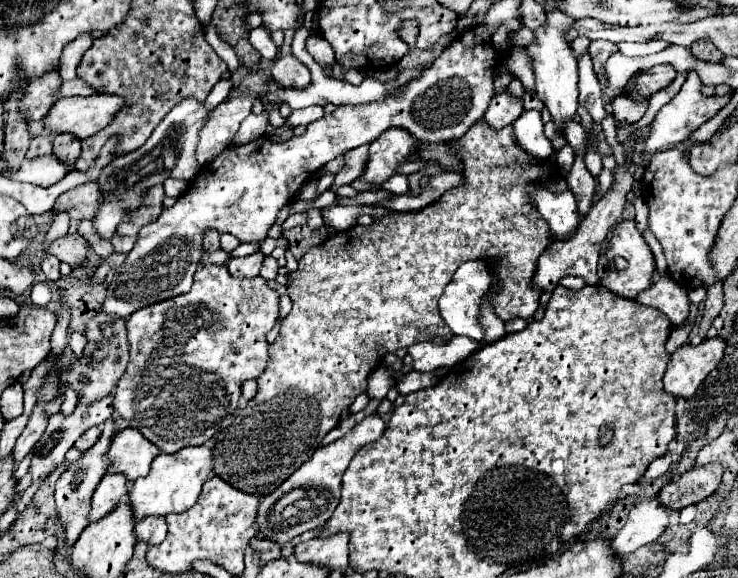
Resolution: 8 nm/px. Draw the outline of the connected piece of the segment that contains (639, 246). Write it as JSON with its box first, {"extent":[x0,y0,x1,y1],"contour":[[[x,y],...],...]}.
{"extent":[600,220,656,298],"contour":[[[620,220],[614,230],[612,230],[612,238],[610,238],[610,244],[608,244],[608,250],[606,250],[606,256],[610,260],[614,260],[616,256],[622,256],[628,260],[628,268],[626,270],[610,270],[606,278],[600,280],[602,286],[606,286],[610,292],[618,294],[618,296],[624,296],[624,298],[636,298],[638,292],[646,290],[650,286],[650,280],[652,280],[652,274],[656,272],[654,268],[654,256],[644,240],[644,236],[640,234],[640,230],[636,228],[636,222],[634,220]]]}

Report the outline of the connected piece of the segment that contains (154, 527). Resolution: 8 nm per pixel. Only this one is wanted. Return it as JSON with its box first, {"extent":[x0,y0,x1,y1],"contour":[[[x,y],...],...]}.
{"extent":[136,516,166,544],"contour":[[[146,516],[136,524],[138,540],[148,544],[160,544],[166,538],[166,518],[164,516]]]}

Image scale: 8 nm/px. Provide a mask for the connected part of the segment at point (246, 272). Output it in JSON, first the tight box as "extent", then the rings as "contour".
{"extent":[228,252,264,278],"contour":[[[254,252],[246,258],[232,258],[228,262],[228,270],[234,278],[254,278],[260,272],[262,260],[264,260],[262,252]]]}

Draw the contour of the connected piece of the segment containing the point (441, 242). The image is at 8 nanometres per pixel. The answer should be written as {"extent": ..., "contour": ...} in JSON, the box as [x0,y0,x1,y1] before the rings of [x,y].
{"extent":[214,118,564,496],"contour":[[[482,118],[478,120],[476,124],[472,124],[472,128],[458,140],[450,140],[448,142],[452,154],[464,164],[464,184],[458,186],[458,188],[452,188],[448,192],[442,194],[442,198],[418,212],[388,212],[388,216],[374,216],[374,222],[370,226],[352,226],[344,232],[336,232],[334,236],[330,236],[326,242],[322,242],[320,246],[314,246],[310,248],[304,258],[300,260],[300,268],[296,272],[288,272],[288,282],[286,282],[286,288],[288,288],[288,296],[292,300],[292,310],[290,314],[282,320],[280,324],[280,334],[276,338],[274,344],[270,344],[270,360],[268,360],[268,366],[266,370],[262,372],[262,376],[258,378],[258,394],[250,400],[250,404],[246,408],[240,410],[240,414],[236,416],[234,420],[234,426],[232,430],[228,428],[228,432],[224,430],[222,436],[216,440],[214,444],[214,472],[226,480],[228,484],[232,484],[234,488],[242,490],[242,492],[248,492],[248,494],[254,494],[254,496],[266,496],[270,492],[274,492],[290,474],[294,474],[294,470],[298,470],[306,460],[312,458],[312,454],[318,450],[318,446],[322,444],[322,438],[332,430],[336,428],[336,424],[340,422],[340,416],[346,408],[352,406],[352,402],[356,400],[358,394],[364,394],[366,388],[368,388],[368,378],[370,374],[384,362],[384,356],[388,352],[398,352],[400,348],[408,348],[410,344],[416,344],[416,342],[424,342],[424,340],[432,340],[436,336],[444,338],[446,342],[452,340],[452,330],[446,328],[440,312],[438,312],[438,298],[440,294],[444,292],[446,284],[452,280],[454,272],[458,270],[460,264],[464,264],[466,260],[482,260],[488,264],[490,268],[490,274],[492,274],[492,286],[490,286],[490,296],[492,296],[492,308],[494,312],[504,320],[514,320],[514,318],[530,318],[538,306],[540,306],[540,290],[534,290],[532,286],[532,278],[536,274],[536,262],[538,262],[538,256],[548,248],[550,242],[556,240],[556,236],[552,236],[546,220],[542,220],[542,216],[538,216],[538,210],[528,194],[528,186],[534,186],[538,184],[540,188],[548,182],[548,180],[560,180],[564,178],[564,172],[560,170],[560,166],[552,160],[538,160],[534,156],[528,156],[526,152],[522,152],[522,148],[518,146],[516,142],[516,136],[514,136],[514,126],[506,126],[502,130],[494,130],[488,126],[488,122]]]}

